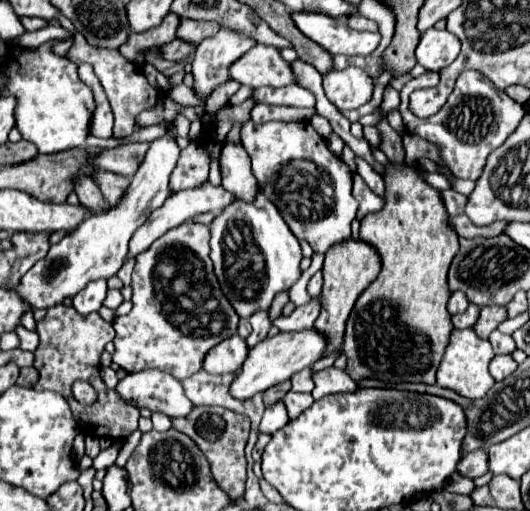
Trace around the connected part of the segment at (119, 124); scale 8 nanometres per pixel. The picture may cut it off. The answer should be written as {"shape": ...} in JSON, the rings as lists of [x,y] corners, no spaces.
{"shape":[[[74,33],[74,45],[68,49],[66,57],[70,61],[76,61],[76,63],[90,63],[94,67],[94,73],[96,77],[100,79],[106,95],[108,95],[108,101],[110,101],[110,107],[114,111],[114,137],[120,139],[120,137],[128,137],[132,131],[134,131],[134,117],[144,111],[144,109],[152,109],[158,99],[160,99],[160,91],[156,91],[154,87],[148,85],[146,77],[142,75],[142,71],[130,63],[128,59],[124,59],[118,49],[98,49],[98,47],[90,47],[88,41],[82,37],[82,33]]]}

